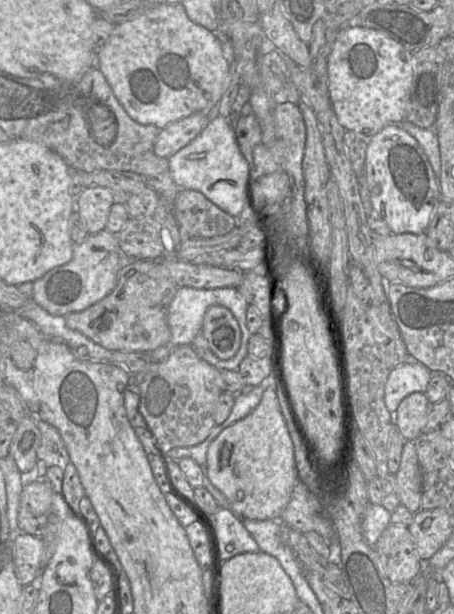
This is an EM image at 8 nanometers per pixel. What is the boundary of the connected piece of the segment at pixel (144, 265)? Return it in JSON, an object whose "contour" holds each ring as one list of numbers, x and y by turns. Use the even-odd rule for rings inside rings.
{"contour":[[126,260,121,265,114,289,102,300,80,312,65,316,66,326,111,351,148,352,170,340,168,306,177,286,162,273,159,260]]}

